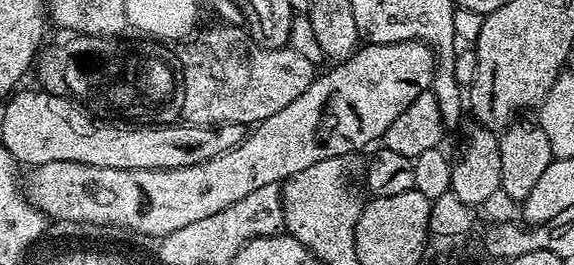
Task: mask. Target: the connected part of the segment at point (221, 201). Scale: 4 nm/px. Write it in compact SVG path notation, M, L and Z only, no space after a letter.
M370 42L359 45L352 57L346 59L345 62L337 63L330 69L334 70L328 71L327 74L319 73L315 77L314 83L308 88L304 88L304 92L300 92L300 96L296 96L296 100L292 100L292 104L280 108L280 112L268 116L268 120L257 123L240 144L236 144L228 152L224 152L212 160L204 160L200 164L188 168L172 168L171 170L121 170L120 168L96 168L92 164L80 164L79 162L53 162L33 167L29 171L30 179L27 182L25 179L24 193L37 210L46 215L47 219L59 218L62 222L87 222L90 226L119 226L122 230L135 230L138 234L147 234L150 238L161 240L167 234L176 232L176 228L184 228L188 224L196 224L196 220L205 220L208 216L216 216L216 212L224 212L224 208L228 208L228 204L236 204L236 200L244 200L244 196L256 192L256 188L278 186L286 179L296 176L296 172L304 172L304 168L308 168L312 164L320 164L320 160L346 158L351 156L350 154L356 153L357 150L364 149L365 146L373 147L375 145L373 142L377 138L378 141L385 139L392 120L396 120L396 116L400 116L400 112L404 112L404 108L408 108L408 104L412 104L412 100L416 100L416 96L427 93L433 87L436 55L425 42Z

